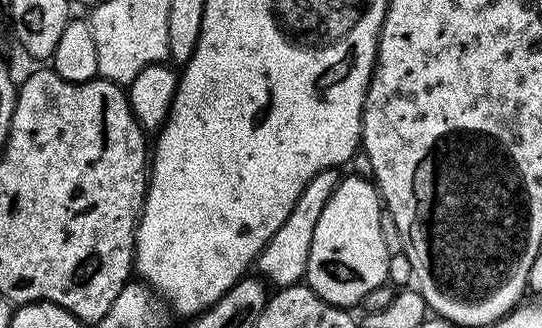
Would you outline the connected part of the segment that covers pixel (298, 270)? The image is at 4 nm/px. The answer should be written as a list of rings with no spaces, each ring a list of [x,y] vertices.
[[[328,168],[315,174],[315,178],[309,180],[303,194],[295,202],[287,222],[283,222],[283,226],[279,226],[277,233],[267,241],[265,249],[257,257],[255,264],[258,269],[261,267],[260,275],[270,285],[288,286],[298,283],[304,277],[311,250],[311,238],[315,234],[315,222],[319,222],[319,214],[323,214],[323,206],[327,206],[327,198],[331,198],[337,183],[342,178],[342,173],[337,168]]]

